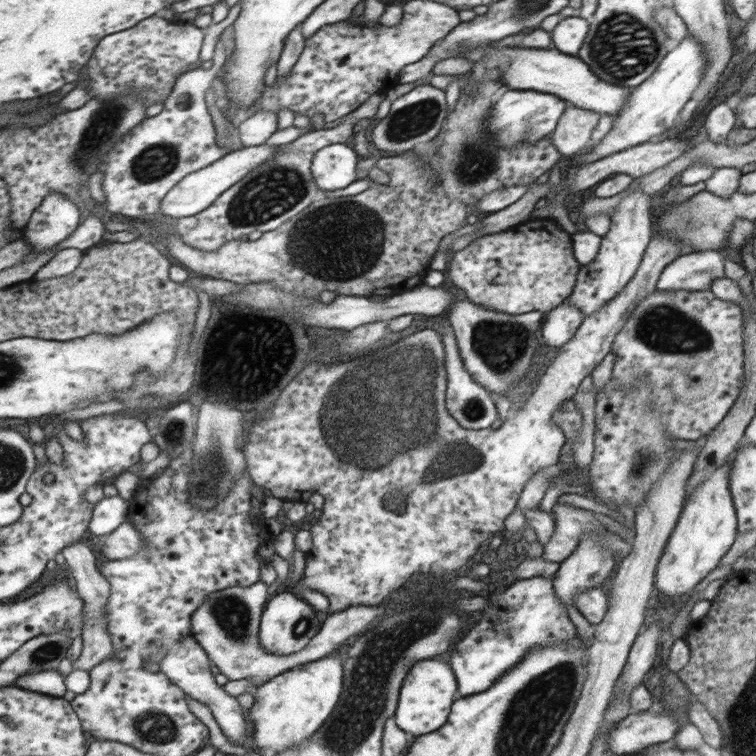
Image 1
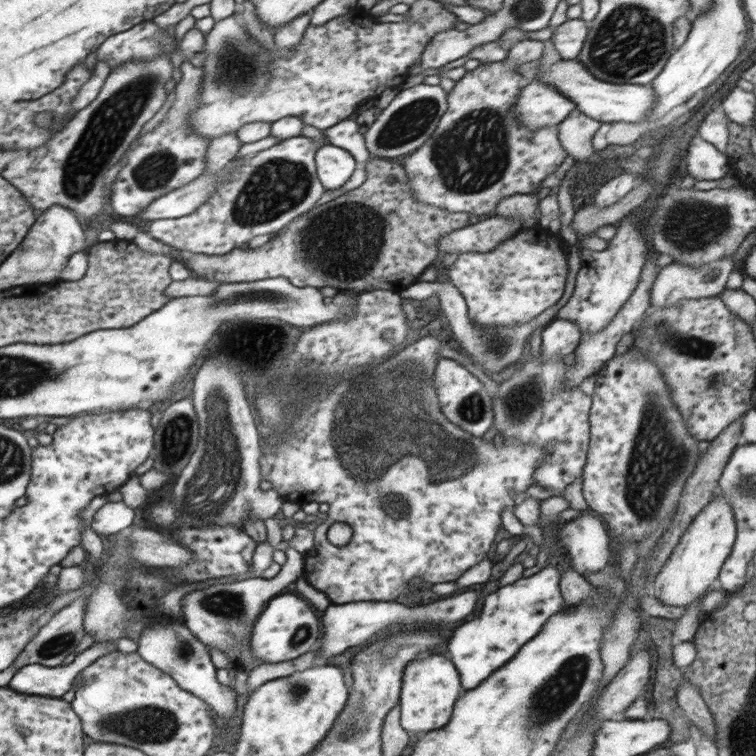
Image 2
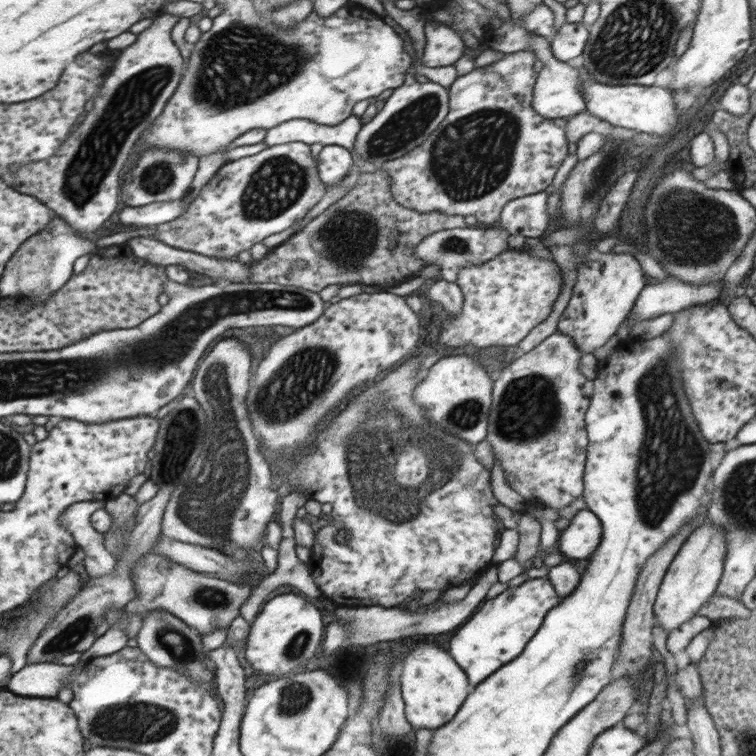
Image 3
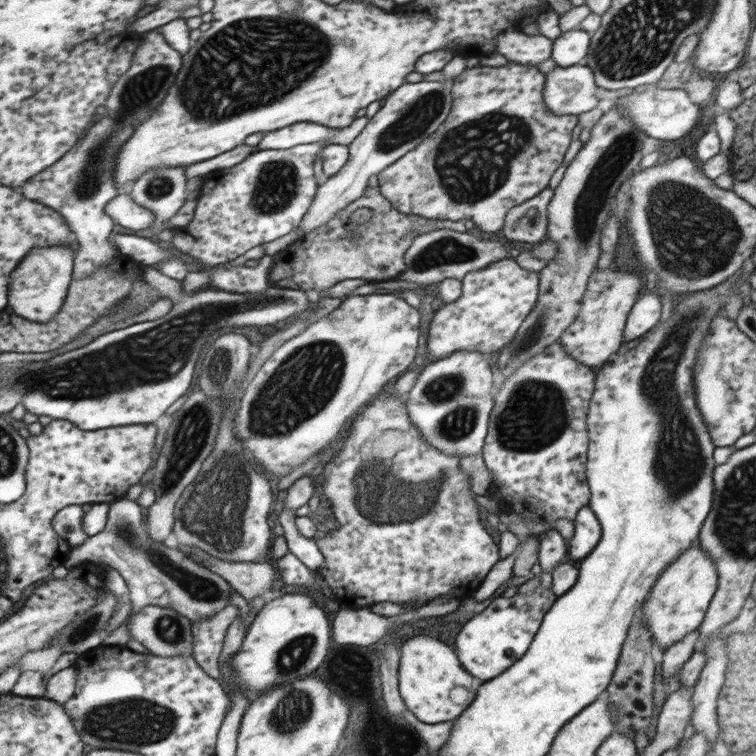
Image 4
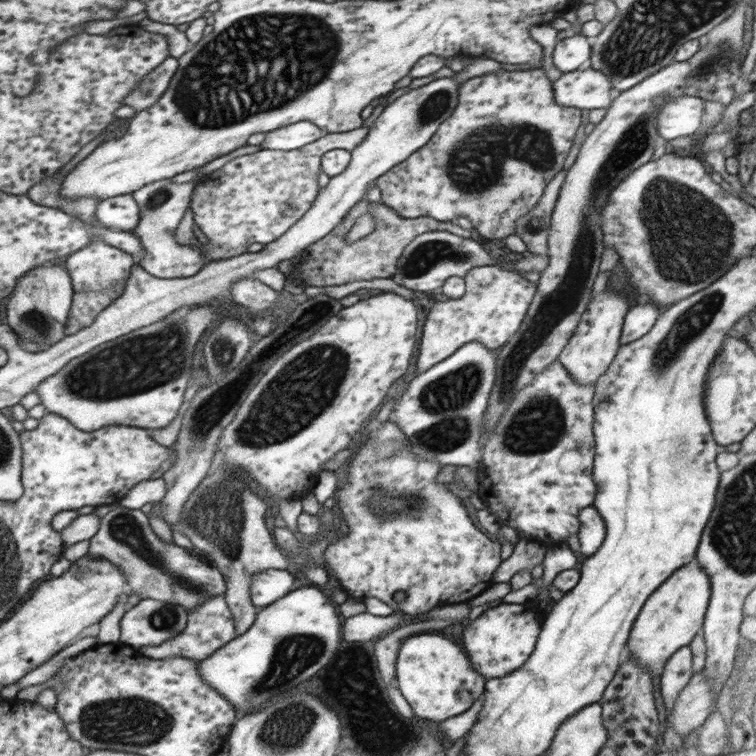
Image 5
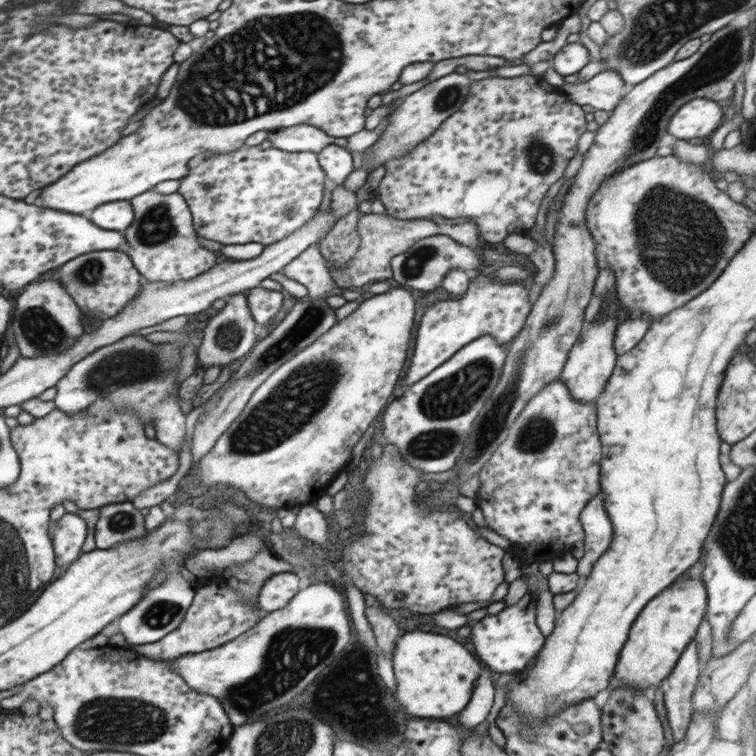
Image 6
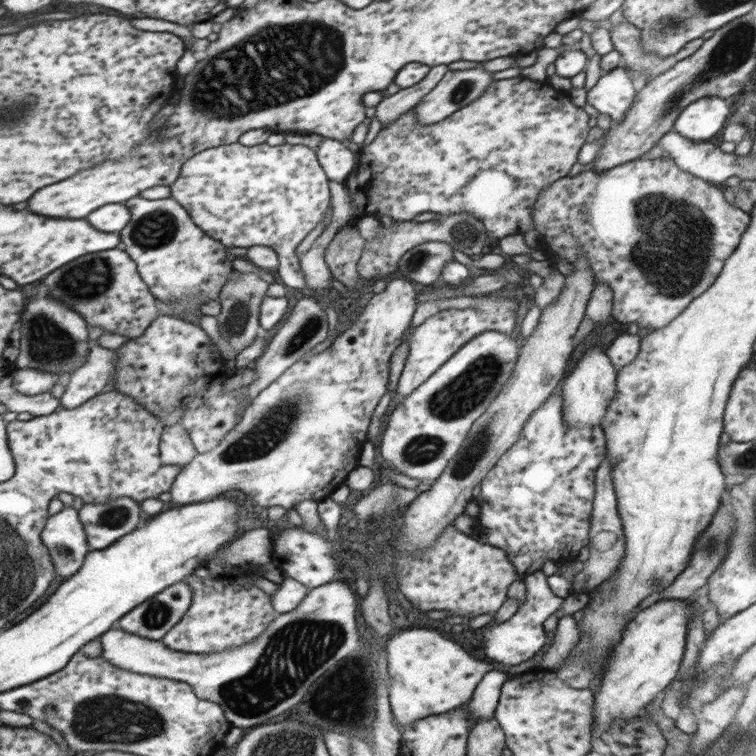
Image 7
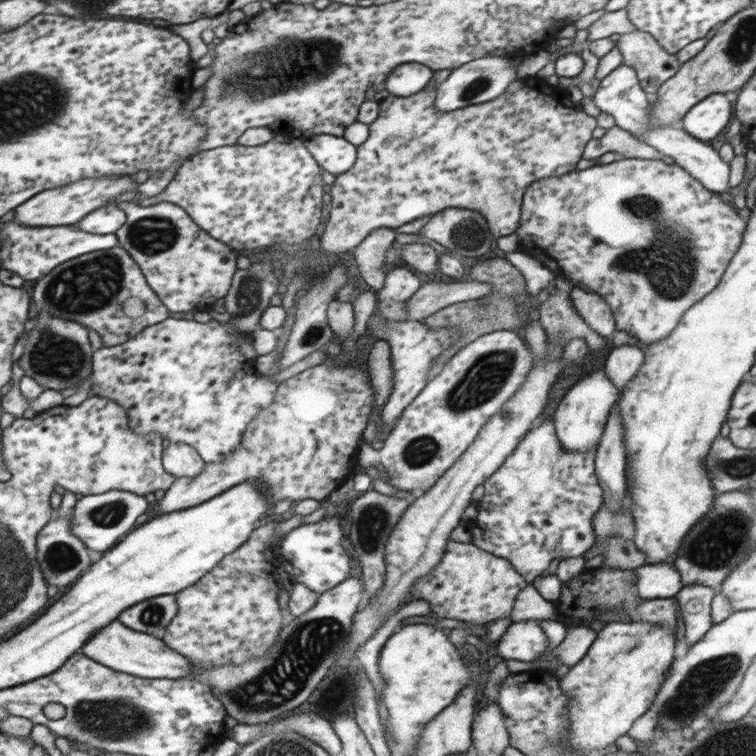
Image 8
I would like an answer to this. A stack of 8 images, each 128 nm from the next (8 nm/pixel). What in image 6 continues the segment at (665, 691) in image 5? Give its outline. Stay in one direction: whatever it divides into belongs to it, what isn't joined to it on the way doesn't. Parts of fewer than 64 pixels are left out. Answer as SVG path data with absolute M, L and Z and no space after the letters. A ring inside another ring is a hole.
M693 639L683 650L672 673L666 677L670 690L664 693L664 704L672 736L675 741L685 737L688 725L692 720L692 693L700 676L700 662L698 658L698 644Z

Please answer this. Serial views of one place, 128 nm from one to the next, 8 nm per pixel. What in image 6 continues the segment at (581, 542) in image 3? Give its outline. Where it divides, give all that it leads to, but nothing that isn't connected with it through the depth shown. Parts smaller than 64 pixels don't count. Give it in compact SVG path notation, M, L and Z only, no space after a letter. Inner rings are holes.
M598 492L580 513L580 522L585 534L584 555L577 566L581 581L586 580L592 570L592 565L602 557L602 554L605 554L614 537L614 528L604 505L604 494Z

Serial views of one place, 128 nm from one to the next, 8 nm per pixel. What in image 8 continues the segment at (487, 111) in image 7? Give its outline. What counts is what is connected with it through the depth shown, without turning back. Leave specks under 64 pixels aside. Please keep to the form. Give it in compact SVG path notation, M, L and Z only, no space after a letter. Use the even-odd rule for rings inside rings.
M526 77L516 79L512 81L512 84L508 85L508 92L500 94L500 98L494 98L492 102L486 102L486 104L478 104L478 106L468 106L468 108L462 108L462 110L454 110L454 112L438 112L433 106L433 98L435 98L435 91L420 90L420 92L407 96L397 97L396 95L390 95L384 100L378 102L378 112L375 120L369 124L369 135L367 140L359 146L357 146L357 157L355 163L352 165L348 172L336 175L336 180L332 186L327 187L329 196L332 197L328 222L326 222L326 229L318 242L314 242L314 248L308 258L308 263L305 271L313 272L313 269L322 268L328 262L330 266L335 262L335 259L342 252L351 251L356 248L367 236L368 233L379 229L380 227L388 227L396 229L402 224L412 222L417 218L428 216L428 214L436 214L446 208L468 208L468 210L476 210L480 212L482 216L487 220L487 225L491 236L497 239L501 236L508 236L515 233L518 226L520 226L520 210L522 206L522 200L526 188L536 182L536 180L542 180L542 178L550 178L552 176L562 176L576 168L577 162L580 162L583 158L583 152L586 143L592 138L592 132L597 126L596 118L589 116L583 111L581 103L573 102L570 99L570 93L566 89L562 89L556 85L550 85L545 79L540 77Z

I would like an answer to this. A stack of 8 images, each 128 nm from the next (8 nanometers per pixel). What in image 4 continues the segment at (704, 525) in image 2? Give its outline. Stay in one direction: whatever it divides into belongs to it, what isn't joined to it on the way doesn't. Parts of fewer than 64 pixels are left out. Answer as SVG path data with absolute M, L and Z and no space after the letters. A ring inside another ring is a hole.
M698 540L668 565L660 574L642 605L642 615L652 633L652 644L656 642L664 650L688 633L699 629L707 608L718 586L718 571Z

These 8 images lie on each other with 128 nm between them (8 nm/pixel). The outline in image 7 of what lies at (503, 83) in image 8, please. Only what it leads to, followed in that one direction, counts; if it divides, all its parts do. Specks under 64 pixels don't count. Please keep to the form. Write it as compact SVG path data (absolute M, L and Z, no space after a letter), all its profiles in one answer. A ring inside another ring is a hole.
M483 66L471 70L449 71L432 91L424 95L412 108L416 124L428 126L442 122L456 110L468 106L488 89L488 85L494 83L491 74L484 71Z

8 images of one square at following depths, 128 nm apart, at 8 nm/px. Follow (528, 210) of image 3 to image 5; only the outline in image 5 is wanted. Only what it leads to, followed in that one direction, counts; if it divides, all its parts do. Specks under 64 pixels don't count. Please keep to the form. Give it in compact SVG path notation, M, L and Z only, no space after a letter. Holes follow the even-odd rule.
M562 169L544 189L540 201L516 222L516 236L520 236L527 246L527 254L548 254L548 233L552 211L566 179L568 169Z

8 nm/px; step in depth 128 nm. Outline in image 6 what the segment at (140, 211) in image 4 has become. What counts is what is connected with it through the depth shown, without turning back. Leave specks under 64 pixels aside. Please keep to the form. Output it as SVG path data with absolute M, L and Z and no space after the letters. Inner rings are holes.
M114 201L96 207L90 220L104 230L124 232L134 220L134 209L130 201Z

